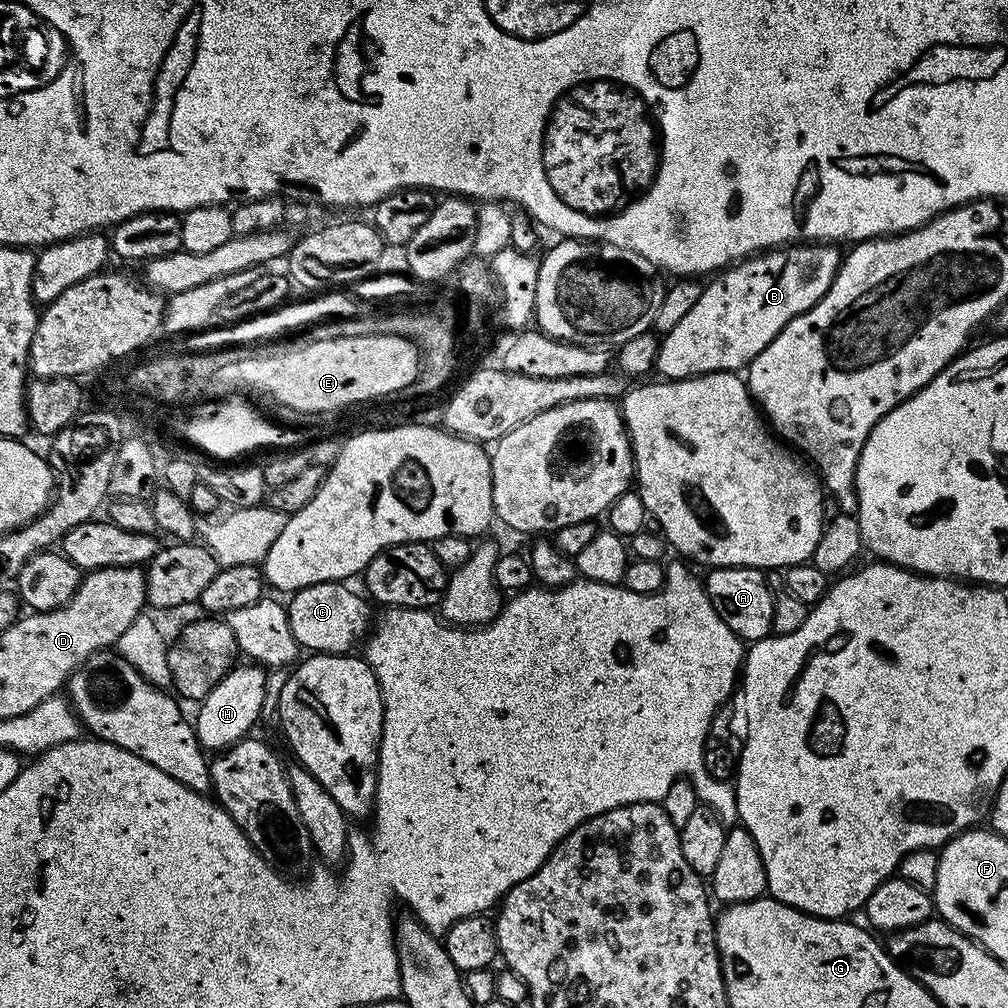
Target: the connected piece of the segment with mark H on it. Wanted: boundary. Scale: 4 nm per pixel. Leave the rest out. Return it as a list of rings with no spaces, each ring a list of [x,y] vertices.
[[[255,662],[243,663],[237,663],[229,669],[204,699],[199,701],[197,708],[200,709],[194,715],[194,727],[200,746],[205,750],[223,750],[237,744],[251,733],[248,731],[255,726],[256,719],[261,719],[269,673]]]

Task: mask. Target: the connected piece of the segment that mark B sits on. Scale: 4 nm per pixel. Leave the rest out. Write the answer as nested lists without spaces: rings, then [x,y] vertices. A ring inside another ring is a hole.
[[[796,242],[787,251],[779,247],[758,252],[717,271],[709,279],[713,280],[704,284],[698,302],[678,321],[678,326],[663,333],[655,371],[670,380],[687,380],[689,376],[705,376],[708,372],[736,372],[751,364],[795,316],[810,310],[810,306],[817,304],[822,294],[830,290],[842,259],[842,252],[836,248],[839,247],[832,242]]]

